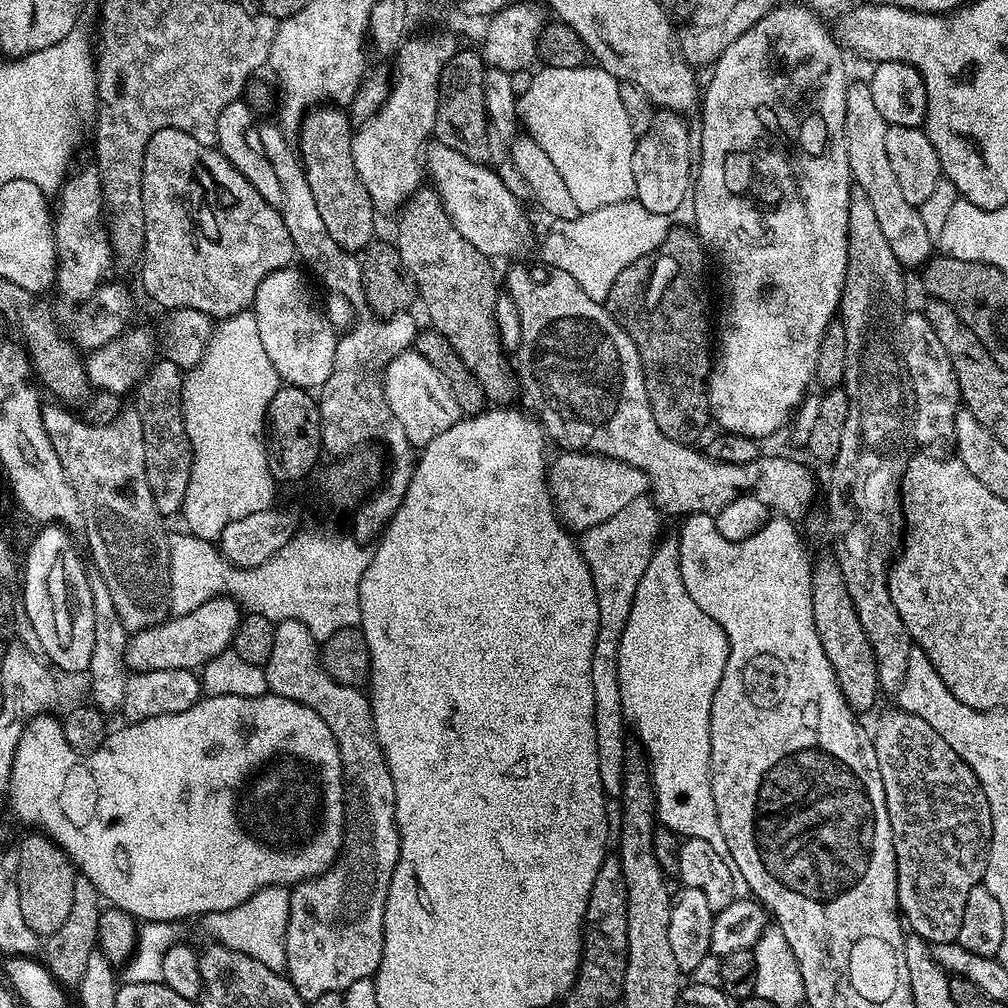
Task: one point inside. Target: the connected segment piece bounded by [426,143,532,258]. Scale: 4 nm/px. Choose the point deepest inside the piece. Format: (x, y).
(483, 210)

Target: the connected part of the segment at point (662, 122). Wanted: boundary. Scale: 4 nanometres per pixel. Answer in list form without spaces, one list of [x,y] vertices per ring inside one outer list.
[[[657,111],[650,122],[650,130],[637,136],[632,169],[634,170],[635,199],[640,201],[650,214],[672,216],[680,207],[685,207],[694,183],[694,140],[688,137],[685,117],[674,112]]]

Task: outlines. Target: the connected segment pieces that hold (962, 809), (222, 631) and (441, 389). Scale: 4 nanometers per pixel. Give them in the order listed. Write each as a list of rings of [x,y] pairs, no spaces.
[[[896,710],[874,732],[878,754],[878,770],[886,790],[886,810],[890,814],[890,830],[896,855],[898,874],[898,902],[907,927],[929,945],[950,944],[958,938],[962,913],[966,911],[966,894],[984,879],[988,851],[992,841],[990,802],[982,794],[982,786],[950,746],[922,718],[903,710]]]
[[[215,596],[210,602],[202,602],[198,610],[190,614],[172,616],[160,624],[142,632],[129,635],[124,661],[132,672],[170,670],[171,668],[199,669],[210,658],[229,651],[234,634],[240,628],[242,608],[230,596]]]
[[[415,350],[398,354],[388,364],[384,372],[384,393],[392,417],[406,430],[406,438],[412,446],[430,443],[442,430],[450,430],[462,416],[458,402],[454,402],[454,394],[450,394],[450,386],[446,386],[446,378]]]

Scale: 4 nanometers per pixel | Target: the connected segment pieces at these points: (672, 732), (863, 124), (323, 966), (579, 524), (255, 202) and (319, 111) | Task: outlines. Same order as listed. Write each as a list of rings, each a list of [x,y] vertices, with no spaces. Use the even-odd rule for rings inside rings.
[[[661,539],[657,543],[650,563],[638,582],[638,590],[634,590],[634,606],[630,606],[630,618],[626,618],[626,630],[622,630],[622,638],[618,642],[618,690],[621,694],[622,710],[624,711],[624,723],[629,729],[636,731],[644,752],[648,755],[647,767],[650,769],[650,781],[652,784],[652,795],[656,799],[656,815],[659,823],[670,831],[675,832],[681,838],[693,836],[702,838],[702,842],[710,842],[714,850],[722,854],[722,858],[730,861],[730,850],[726,850],[726,838],[722,838],[722,826],[718,822],[718,810],[714,806],[714,794],[712,793],[712,759],[710,758],[710,706],[714,702],[714,690],[718,690],[718,682],[722,682],[722,670],[726,670],[726,658],[728,657],[728,639],[714,622],[714,618],[707,616],[699,606],[686,594],[686,586],[682,582],[682,570],[680,569],[680,555],[676,549],[675,539]]]
[[[849,83],[846,90],[846,122],[844,123],[844,150],[846,163],[852,171],[855,187],[861,188],[870,200],[870,207],[878,218],[878,226],[894,250],[901,266],[908,264],[923,265],[933,255],[934,244],[922,224],[919,211],[902,198],[898,182],[894,178],[894,169],[890,167],[890,158],[886,158],[886,130],[889,125],[882,118],[878,106],[874,106],[874,94],[867,83]]]
[[[281,620],[276,624],[276,629],[274,630],[274,646],[270,649],[270,658],[262,667],[266,674],[268,691],[271,695],[293,700],[302,706],[310,706],[310,710],[314,710],[314,714],[318,714],[318,718],[322,718],[322,722],[326,722],[326,726],[330,726],[330,734],[334,734],[334,738],[338,742],[338,750],[340,751],[342,766],[344,767],[344,787],[346,789],[346,843],[342,849],[342,855],[340,859],[324,873],[324,875],[317,876],[315,880],[304,880],[303,883],[297,884],[291,889],[290,922],[286,926],[286,975],[288,981],[294,986],[294,990],[298,990],[298,994],[307,1002],[314,998],[322,998],[322,994],[345,992],[352,983],[358,982],[358,978],[366,978],[367,976],[375,977],[378,966],[382,962],[386,898],[388,897],[388,891],[390,890],[390,882],[394,878],[394,866],[398,862],[398,854],[400,853],[400,832],[396,829],[394,778],[390,778],[390,766],[386,762],[382,746],[376,740],[376,727],[372,721],[372,705],[369,697],[365,695],[361,689],[339,684],[339,682],[327,672],[324,668],[321,645],[314,638],[314,634],[310,634],[310,630],[306,626],[302,626],[302,622],[298,622],[297,620]]]
[[[564,450],[557,460],[553,459],[548,473],[548,482],[556,501],[560,519],[569,529],[583,530],[606,522],[618,510],[623,510],[634,498],[648,496],[650,483],[642,470],[609,456],[599,456],[596,452],[573,452]]]
[[[181,128],[158,130],[158,134],[154,134],[154,138],[150,138],[142,166],[142,206],[144,207],[144,246],[142,249],[144,269],[140,272],[140,280],[144,283],[145,290],[162,307],[168,308],[167,310],[193,308],[194,310],[202,310],[213,318],[223,318],[249,311],[256,301],[256,291],[262,278],[266,278],[274,270],[287,268],[293,263],[292,240],[281,216],[281,209],[268,205],[266,199],[258,194],[258,190],[251,185],[251,182],[243,177],[219,150],[213,146],[202,146],[202,142],[198,142],[195,134],[183,132]]]
[[[312,106],[300,121],[298,155],[304,165],[306,182],[310,182],[310,194],[318,205],[319,215],[330,230],[330,235],[348,252],[359,253],[377,235],[378,209],[372,203],[358,170],[354,170],[352,153],[353,121],[340,106]],[[330,107],[330,108],[322,108]]]

